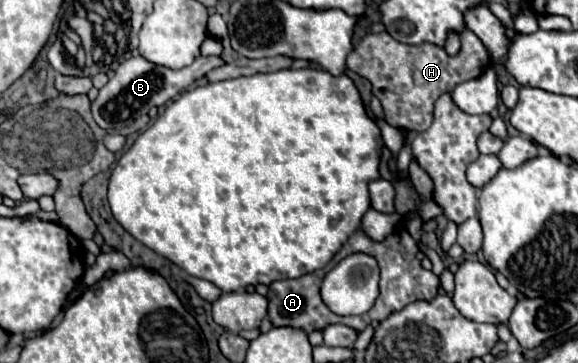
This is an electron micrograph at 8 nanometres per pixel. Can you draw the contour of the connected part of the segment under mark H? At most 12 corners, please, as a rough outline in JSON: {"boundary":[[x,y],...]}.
{"boundary":[[365,35],[347,67],[373,85],[385,121],[425,131],[433,103],[479,77],[489,51]]}

